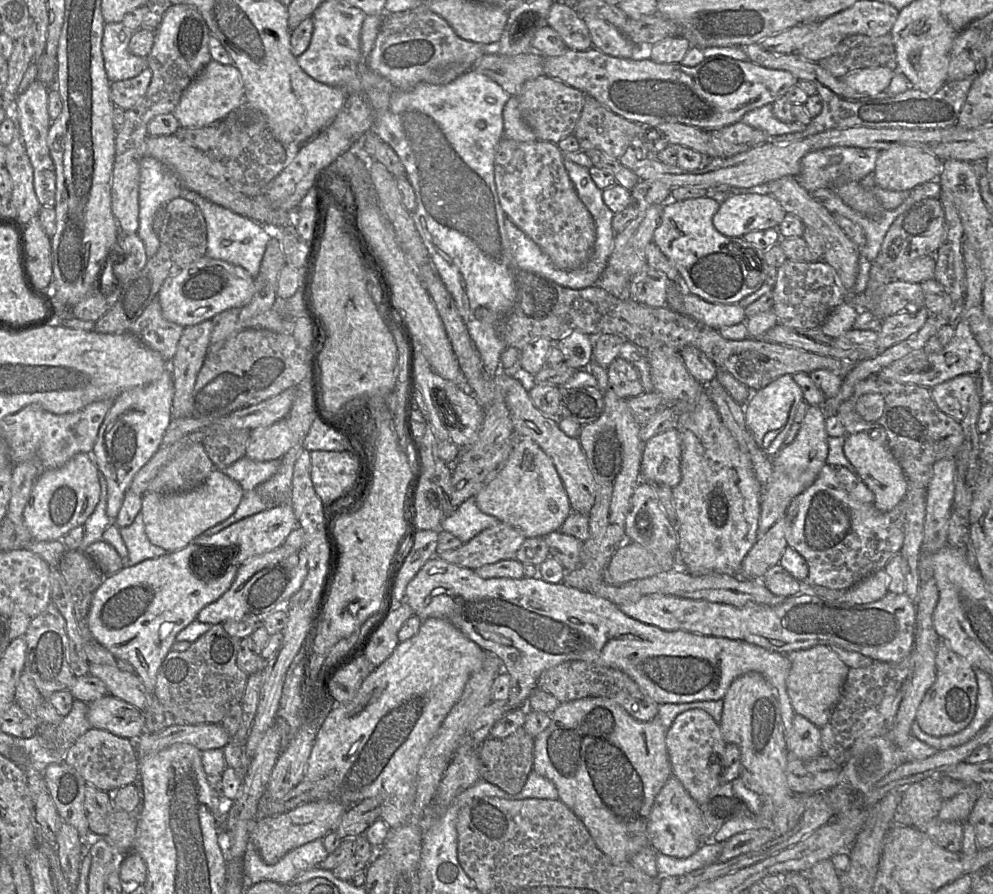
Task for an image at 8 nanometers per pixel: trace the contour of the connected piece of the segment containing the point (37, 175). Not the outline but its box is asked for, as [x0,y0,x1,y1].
[9,80,56,208]

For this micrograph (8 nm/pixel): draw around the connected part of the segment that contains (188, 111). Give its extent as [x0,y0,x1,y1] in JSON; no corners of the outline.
[172,59,244,128]

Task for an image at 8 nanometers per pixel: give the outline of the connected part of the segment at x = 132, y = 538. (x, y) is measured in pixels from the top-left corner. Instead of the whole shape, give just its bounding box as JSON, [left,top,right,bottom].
[119,513,167,566]

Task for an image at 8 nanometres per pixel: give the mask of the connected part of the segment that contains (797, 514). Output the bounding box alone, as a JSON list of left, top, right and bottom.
[786,465,907,591]

